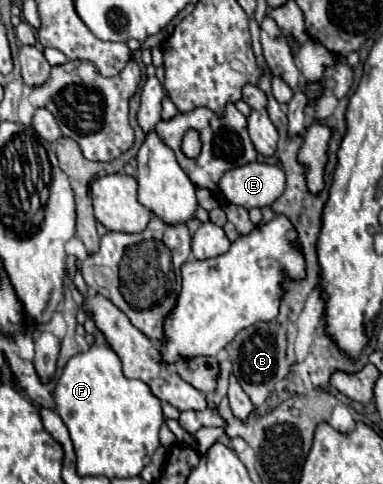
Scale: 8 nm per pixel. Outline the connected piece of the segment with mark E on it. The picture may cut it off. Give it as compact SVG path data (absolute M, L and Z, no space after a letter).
M248 163L224 173L218 185L222 197L244 209L272 205L284 191L284 171L268 163Z

